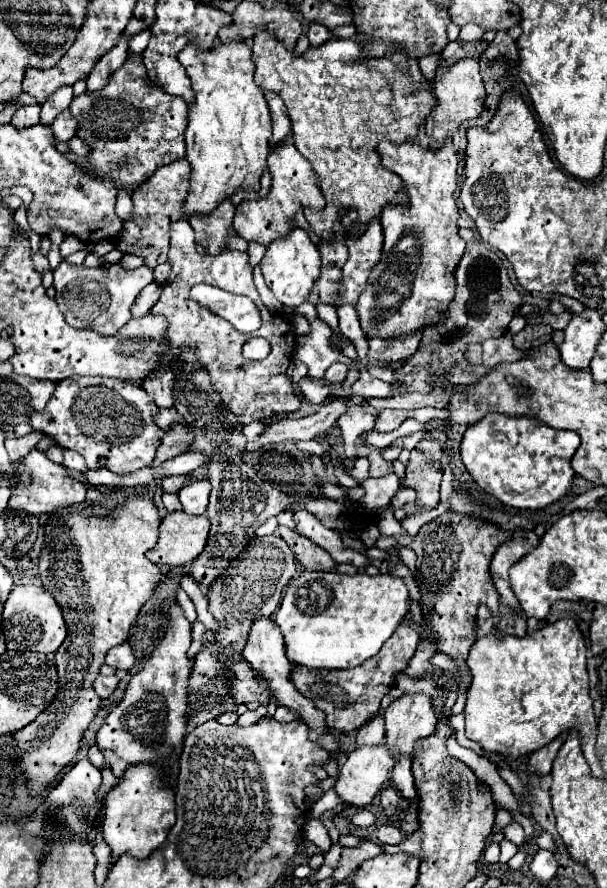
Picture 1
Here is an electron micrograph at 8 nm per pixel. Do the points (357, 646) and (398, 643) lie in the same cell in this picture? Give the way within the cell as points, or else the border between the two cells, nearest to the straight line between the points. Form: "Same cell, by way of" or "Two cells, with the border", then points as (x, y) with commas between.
Two cells, with the border (326, 670), (353, 669), (358, 665), (364, 664), (364, 661), (376, 656), (376, 653), (380, 652), (382, 645), (401, 625)

